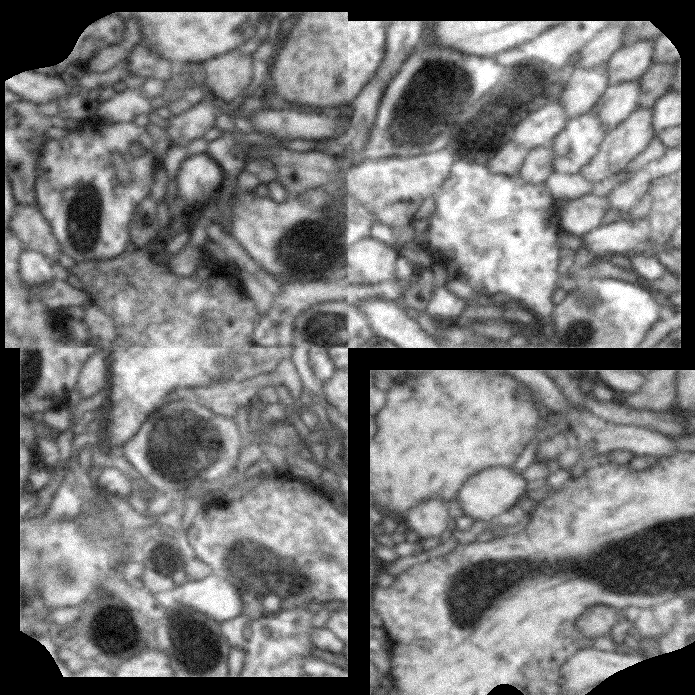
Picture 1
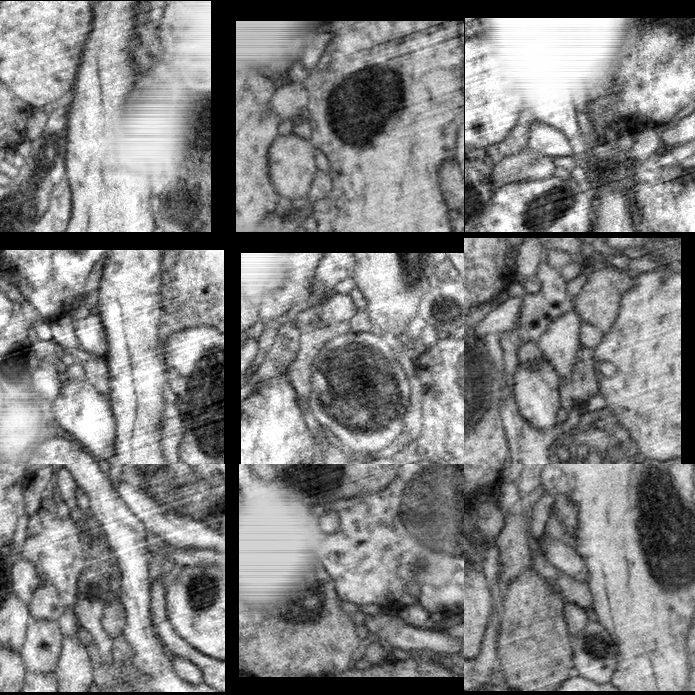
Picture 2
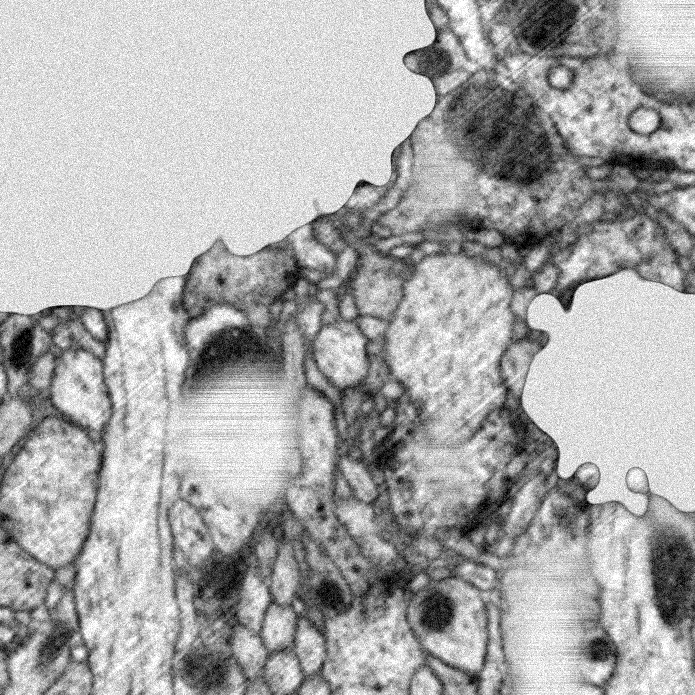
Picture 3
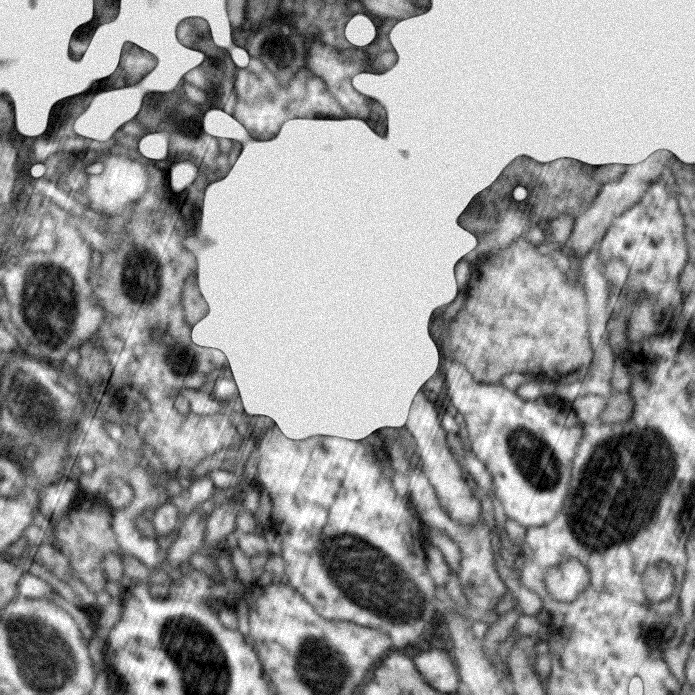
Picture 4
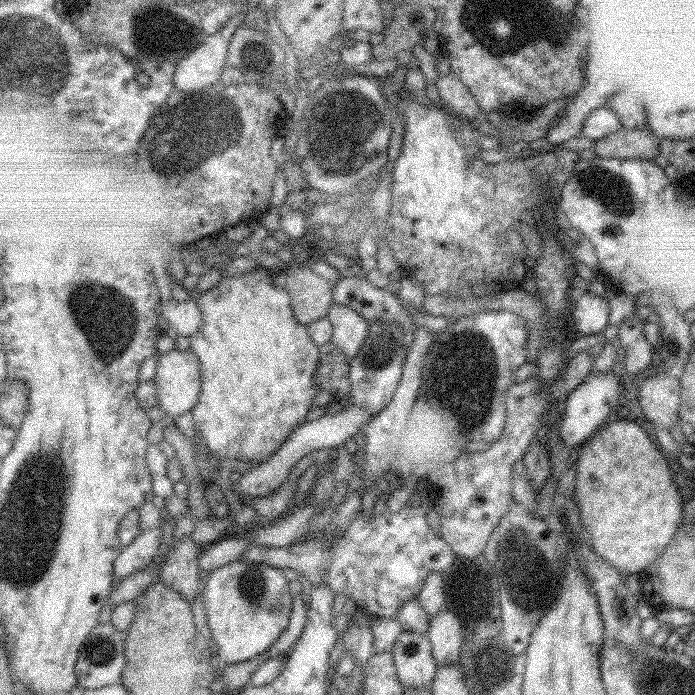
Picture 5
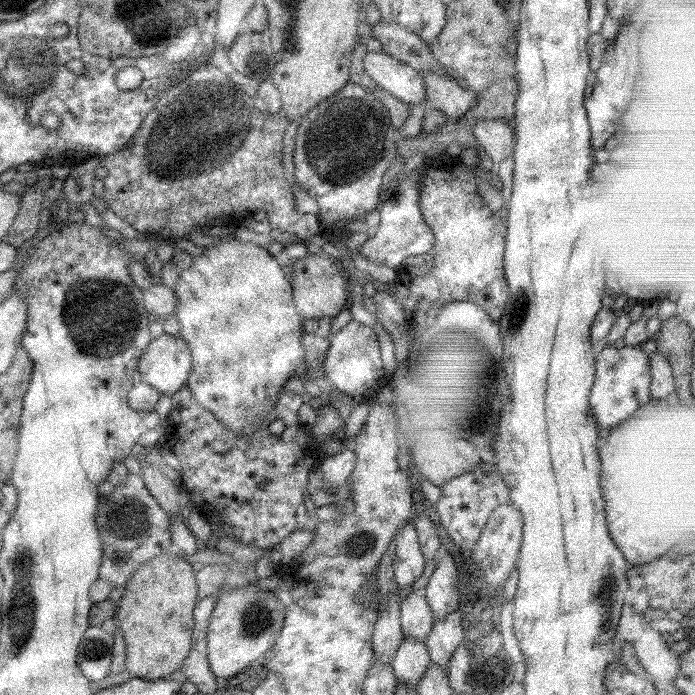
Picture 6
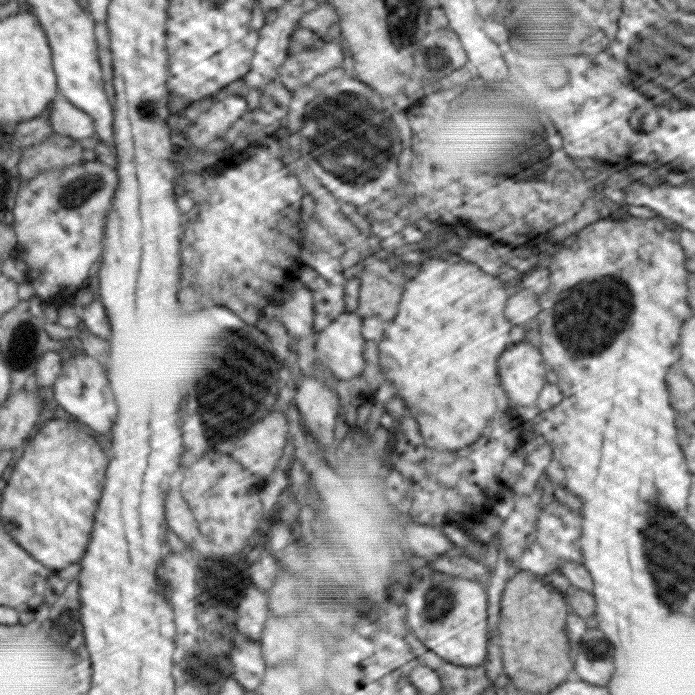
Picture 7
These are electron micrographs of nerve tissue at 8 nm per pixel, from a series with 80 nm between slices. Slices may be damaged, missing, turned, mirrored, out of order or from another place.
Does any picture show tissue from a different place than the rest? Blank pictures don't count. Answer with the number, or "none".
4

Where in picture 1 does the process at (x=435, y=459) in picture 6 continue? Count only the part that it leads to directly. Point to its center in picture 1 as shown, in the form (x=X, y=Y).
(x=367, y=262)

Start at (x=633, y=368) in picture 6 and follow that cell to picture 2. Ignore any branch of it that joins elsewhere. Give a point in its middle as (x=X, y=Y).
(x=80, y=409)

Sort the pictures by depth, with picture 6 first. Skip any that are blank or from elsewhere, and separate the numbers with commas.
6, 3, 7, 2, 5, 1

